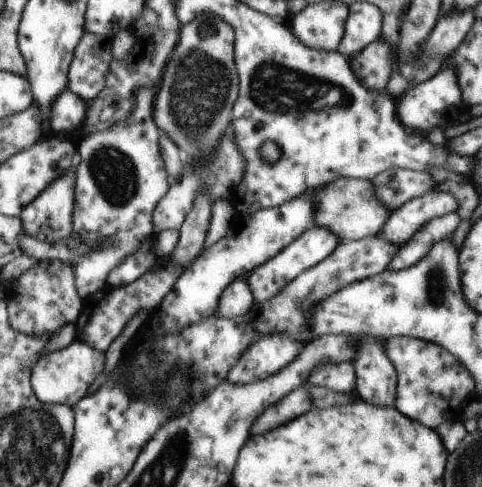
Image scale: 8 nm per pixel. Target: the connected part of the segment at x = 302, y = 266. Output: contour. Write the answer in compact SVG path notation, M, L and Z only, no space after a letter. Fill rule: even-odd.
M318 226L308 228L300 237L297 237L290 245L282 249L276 257L272 257L260 269L254 269L248 275L248 285L250 285L250 291L254 293L254 299L256 301L268 301L270 297L273 298L303 271L326 259L326 256L330 255L331 251L334 251L338 242L340 242L338 236L327 229L318 229Z

